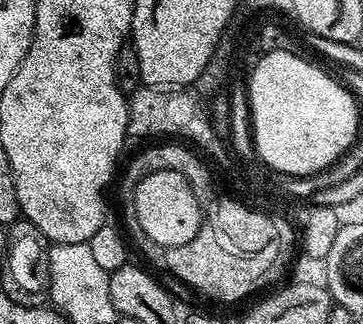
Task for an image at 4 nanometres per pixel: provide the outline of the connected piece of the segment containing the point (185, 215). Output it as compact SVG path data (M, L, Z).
M157 171L147 174L134 192L134 210L139 225L156 244L168 248L187 244L187 240L195 240L195 232L199 232L203 211L197 193L192 184L175 171Z

